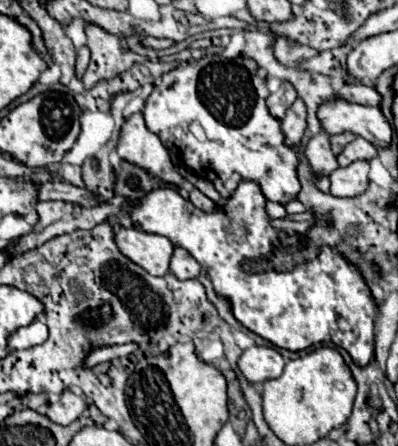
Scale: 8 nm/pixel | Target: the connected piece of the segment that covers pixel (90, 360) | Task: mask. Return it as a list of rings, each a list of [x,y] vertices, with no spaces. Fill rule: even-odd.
[[[124,344],[124,346],[106,346],[106,348],[98,348],[98,350],[92,350],[86,358],[86,368],[92,368],[100,362],[108,362],[112,358],[120,358],[120,356],[128,356],[136,350],[138,346],[136,344]]]

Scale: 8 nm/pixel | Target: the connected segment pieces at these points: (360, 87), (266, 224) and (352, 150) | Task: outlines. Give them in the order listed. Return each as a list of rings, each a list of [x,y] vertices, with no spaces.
[[[346,82],[340,90],[336,90],[336,96],[344,96],[344,100],[352,100],[352,104],[364,104],[364,106],[380,108],[380,94],[376,92],[374,86]]]
[[[242,180],[226,206],[210,214],[194,208],[190,200],[184,200],[170,188],[156,188],[136,202],[122,202],[118,206],[100,202],[96,208],[82,208],[70,202],[40,202],[36,210],[40,220],[34,232],[12,244],[10,254],[36,248],[78,228],[92,230],[96,224],[110,222],[114,216],[124,228],[140,228],[148,234],[166,236],[176,248],[188,250],[206,268],[216,294],[230,304],[234,318],[246,330],[262,336],[276,348],[300,352],[310,346],[336,346],[344,348],[360,368],[366,368],[374,358],[376,302],[362,274],[354,270],[342,254],[334,252],[330,246],[320,246],[314,260],[302,262],[288,272],[244,270],[244,260],[270,260],[276,242],[282,242],[284,250],[302,246],[302,238],[296,232],[272,228],[272,218],[266,212],[266,198],[252,180]]]
[[[356,138],[352,144],[348,144],[346,148],[344,148],[344,152],[338,156],[338,164],[340,166],[348,166],[348,164],[352,164],[352,162],[356,162],[356,160],[372,160],[372,158],[376,158],[376,154],[378,154],[378,150],[368,142],[368,140],[364,140],[364,138]]]

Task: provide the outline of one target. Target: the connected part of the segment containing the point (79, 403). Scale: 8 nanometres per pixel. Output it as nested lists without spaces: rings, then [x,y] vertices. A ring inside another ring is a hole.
[[[64,390],[62,396],[60,396],[60,400],[58,400],[56,404],[50,404],[46,416],[48,416],[52,422],[56,422],[56,424],[66,426],[66,424],[78,420],[84,410],[86,410],[84,398],[76,396],[76,394],[70,392],[70,390]]]

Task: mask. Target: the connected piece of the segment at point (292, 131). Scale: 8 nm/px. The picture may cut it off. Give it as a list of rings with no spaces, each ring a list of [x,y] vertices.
[[[298,98],[286,112],[284,120],[282,120],[282,132],[284,132],[284,142],[288,144],[288,148],[296,148],[300,146],[300,140],[304,136],[306,130],[306,106],[304,102]]]

